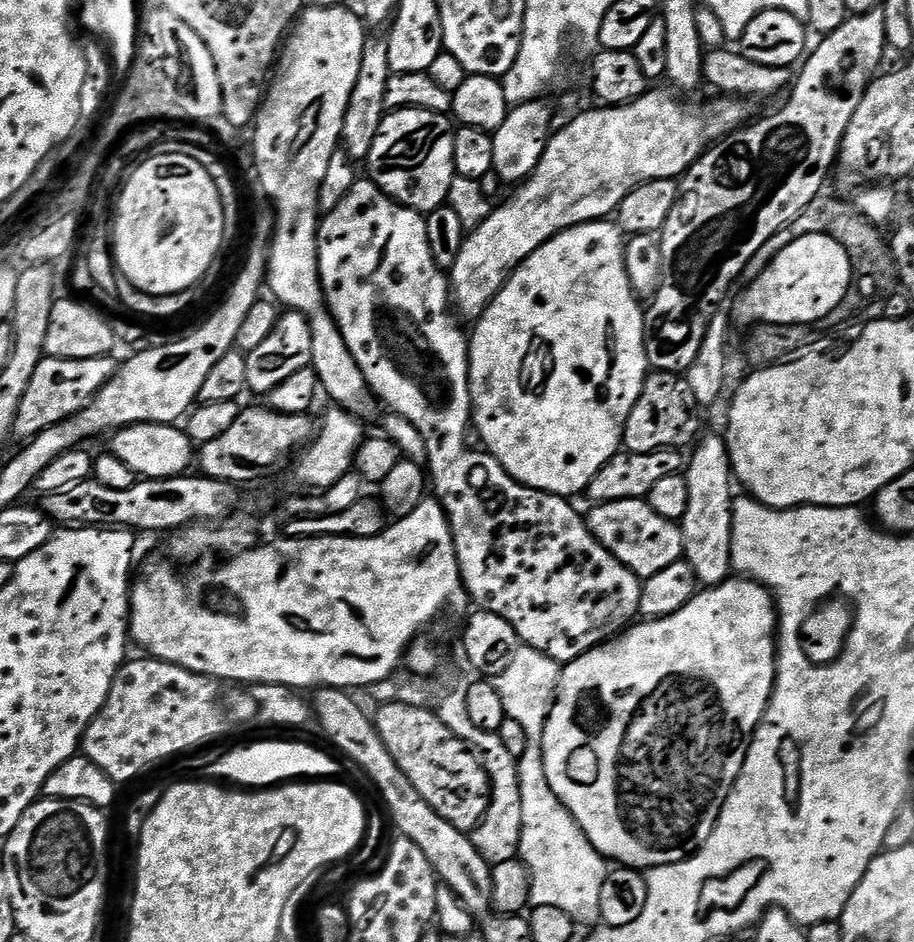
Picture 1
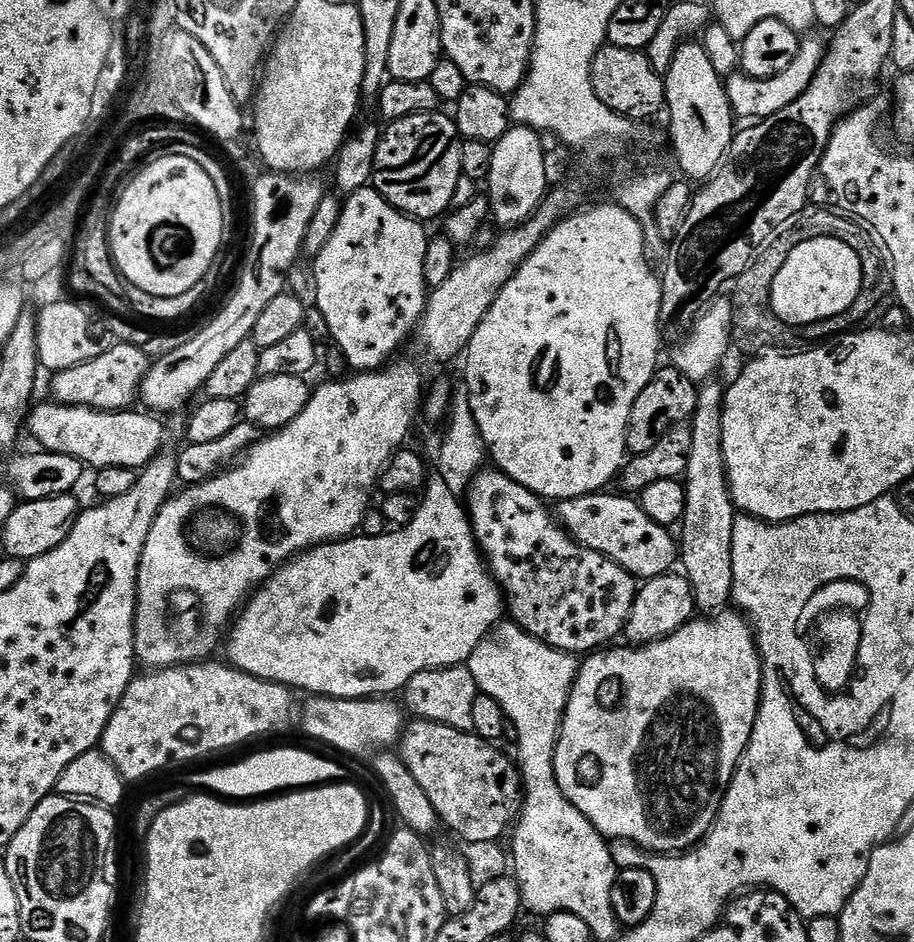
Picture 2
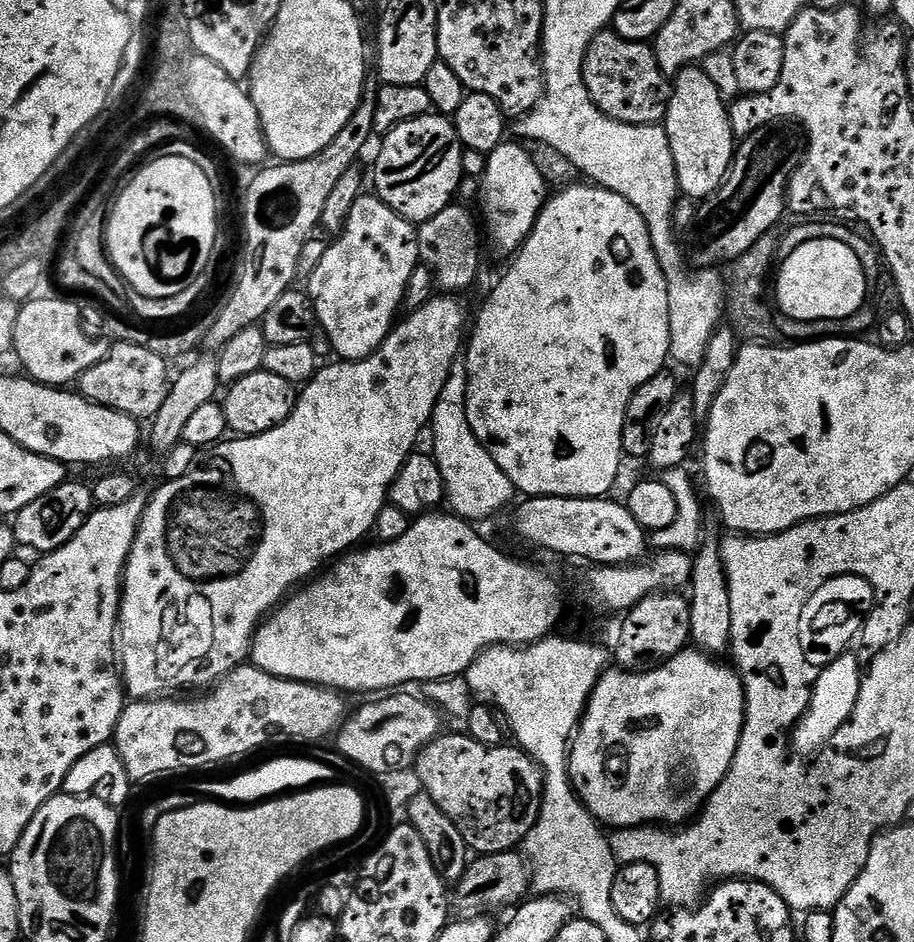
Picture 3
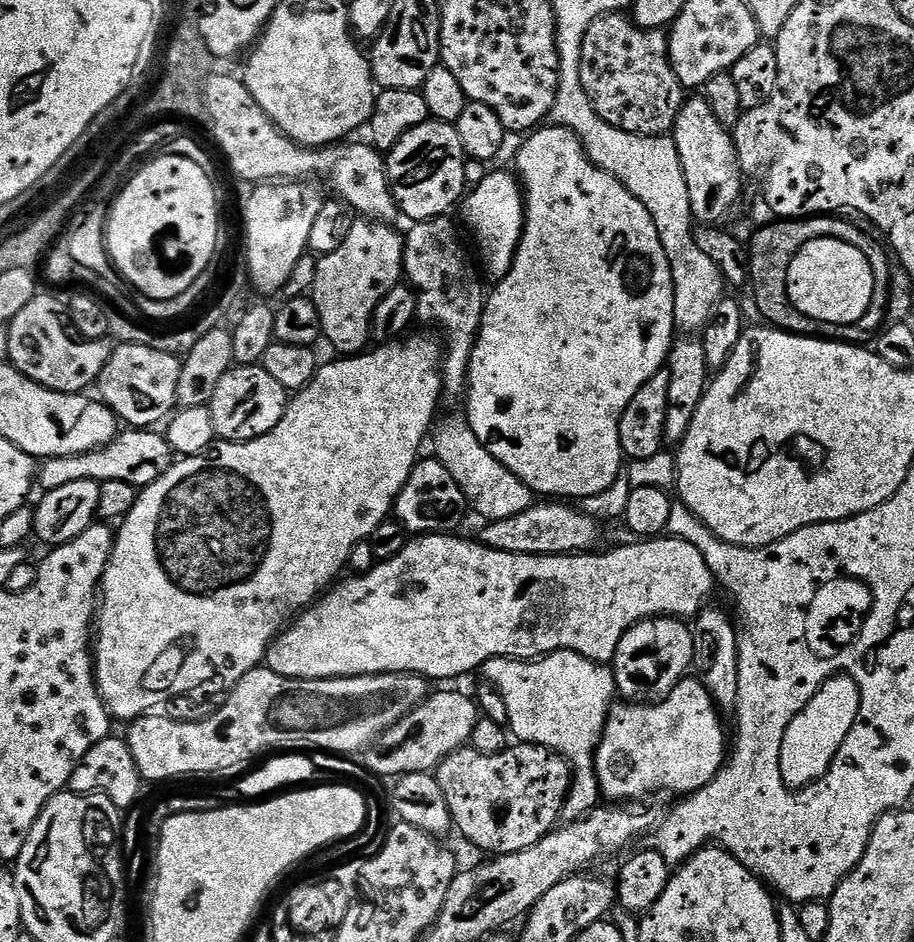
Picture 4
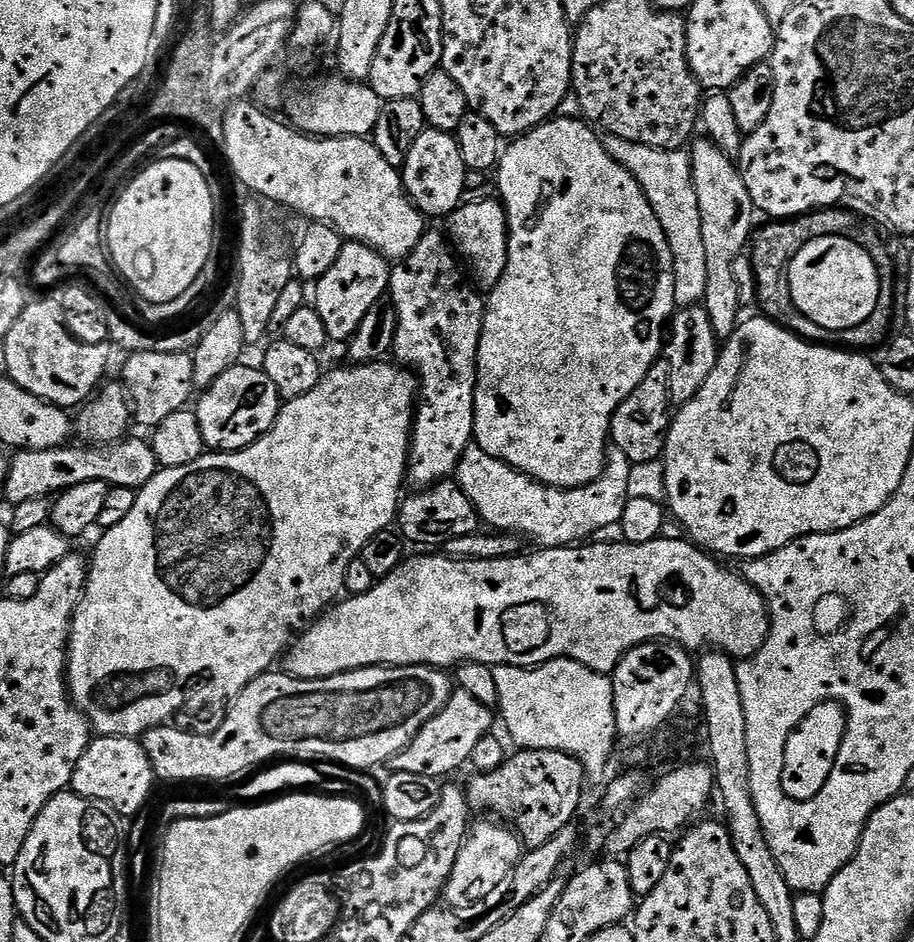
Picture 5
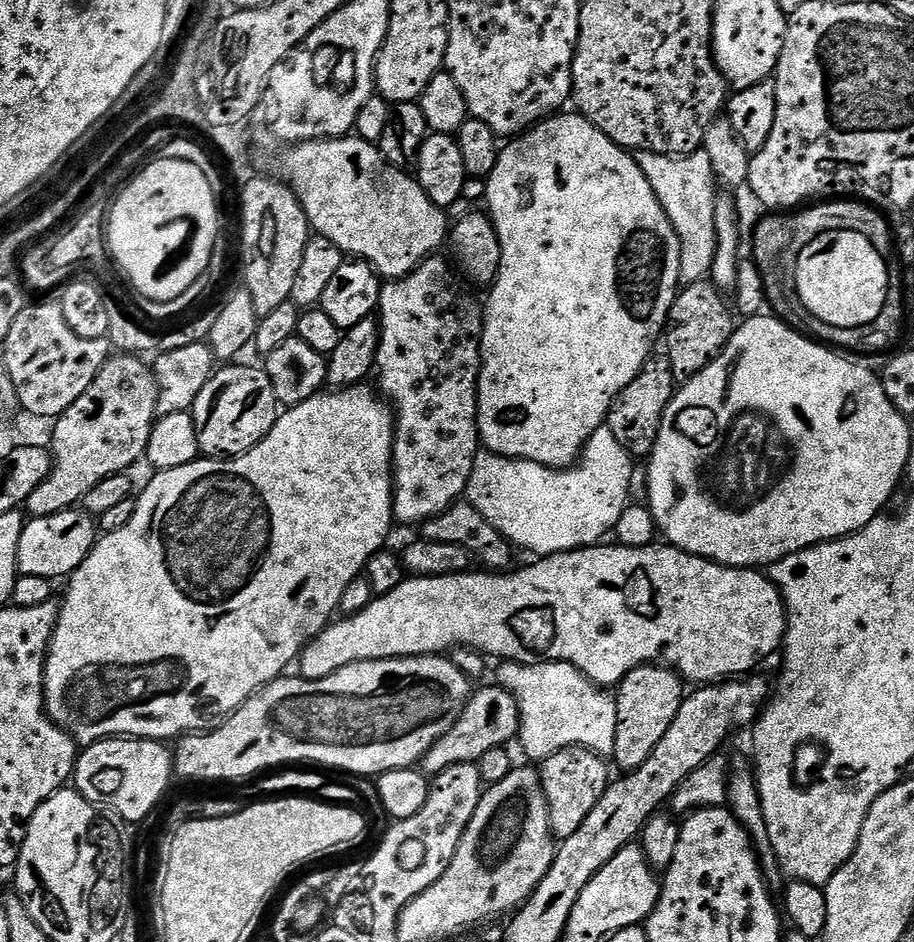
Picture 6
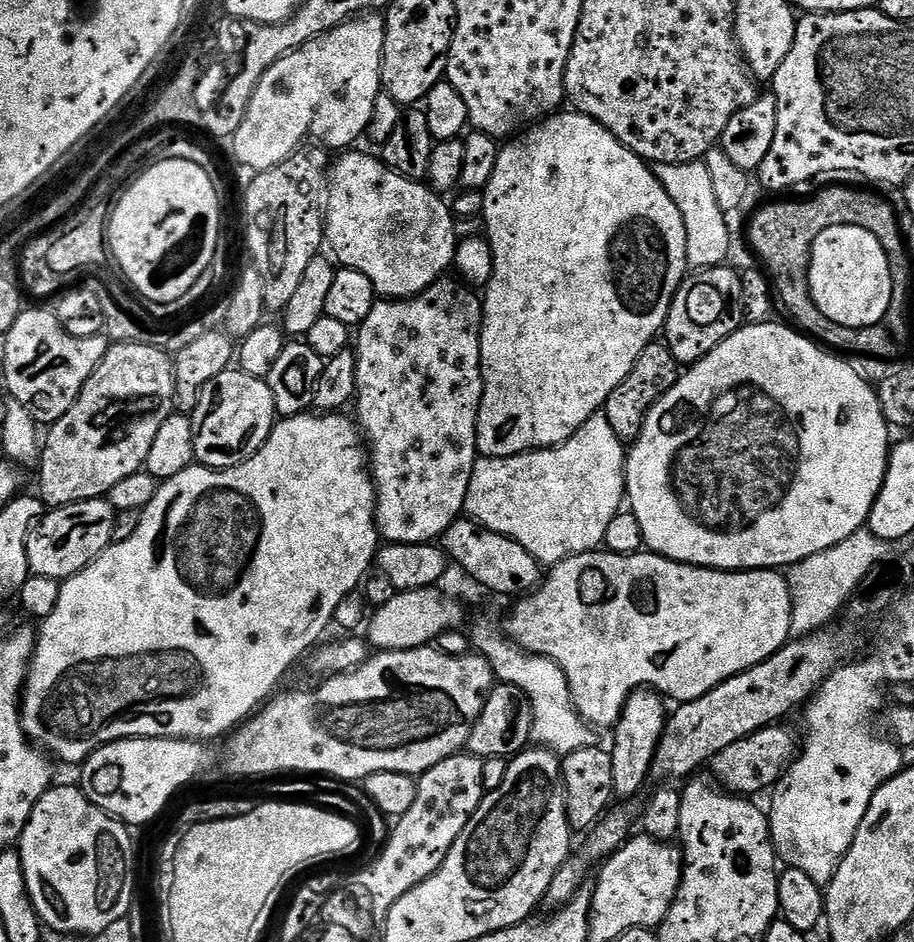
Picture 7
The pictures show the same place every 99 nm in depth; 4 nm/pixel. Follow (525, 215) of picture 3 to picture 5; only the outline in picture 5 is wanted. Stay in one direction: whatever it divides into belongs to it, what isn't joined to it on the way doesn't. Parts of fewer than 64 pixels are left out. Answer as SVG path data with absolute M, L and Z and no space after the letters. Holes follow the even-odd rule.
M499 199L480 200L477 204L461 203L446 217L447 235L463 263L470 269L471 279L477 289L490 290L498 286L508 261L508 216ZM469 264L469 265L468 265ZM472 267L472 272L471 268Z

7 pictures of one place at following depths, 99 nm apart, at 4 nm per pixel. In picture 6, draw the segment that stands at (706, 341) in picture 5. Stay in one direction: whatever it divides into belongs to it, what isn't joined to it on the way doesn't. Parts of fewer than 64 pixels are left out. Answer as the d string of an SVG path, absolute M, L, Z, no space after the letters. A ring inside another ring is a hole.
M707 279L679 289L672 309L668 311L668 323L662 336L662 348L664 344L663 351L677 382L695 378L727 346L734 331L734 312L729 301L727 304L724 300L727 300L725 293Z

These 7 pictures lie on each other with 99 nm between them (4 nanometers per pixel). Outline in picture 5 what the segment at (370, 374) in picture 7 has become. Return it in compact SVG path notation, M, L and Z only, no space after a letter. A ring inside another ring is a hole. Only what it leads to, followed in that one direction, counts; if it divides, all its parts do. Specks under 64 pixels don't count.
M432 230L425 231L424 236L418 242L418 246L414 246L414 250L410 250L410 254L405 256L403 260L399 261L391 269L388 277L390 302L398 314L398 330L394 334L394 346L392 347L391 355L403 367L411 370L418 381L418 407L416 410L416 418L412 421L410 455L408 458L408 476L410 477L411 483L413 480L416 486L437 484L439 480L449 479L455 473L456 467L460 465L462 454L474 440L474 418L476 417L476 359L478 358L478 342L482 334L486 300L478 291L475 283L466 275L465 269L462 267L461 257L454 251L449 237L443 231L440 232L432 232Z

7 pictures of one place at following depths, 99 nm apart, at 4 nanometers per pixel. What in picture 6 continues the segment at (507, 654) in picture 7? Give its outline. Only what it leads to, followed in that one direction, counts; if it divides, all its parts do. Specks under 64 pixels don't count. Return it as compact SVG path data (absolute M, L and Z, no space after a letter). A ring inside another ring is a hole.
M561 660L537 662L535 664L513 664L504 662L499 665L495 683L504 688L516 700L516 709L520 711L520 731L518 744L524 747L524 752L532 762L543 762L547 756L552 756L563 748L588 748L597 756L611 757L614 750L614 738L618 730L618 710L616 701L608 696L603 687L593 684L572 664Z

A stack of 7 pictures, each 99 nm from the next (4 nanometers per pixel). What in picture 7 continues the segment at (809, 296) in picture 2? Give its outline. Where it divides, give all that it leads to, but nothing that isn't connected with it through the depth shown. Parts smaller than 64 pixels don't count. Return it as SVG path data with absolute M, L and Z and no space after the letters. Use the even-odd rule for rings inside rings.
M830 226L830 230L822 230L822 234L814 238L808 267L808 285L812 303L818 310L822 310L825 319L838 322L838 326L874 328L883 325L884 316L892 305L892 262L886 258L882 242L878 242L878 238L874 238L868 228Z

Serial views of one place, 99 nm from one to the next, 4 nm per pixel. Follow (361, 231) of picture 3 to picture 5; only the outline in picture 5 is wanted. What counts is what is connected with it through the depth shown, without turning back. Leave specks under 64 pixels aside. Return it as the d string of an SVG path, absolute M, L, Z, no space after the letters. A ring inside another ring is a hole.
M357 242L345 243L342 254L338 254L338 262L334 262L334 266L330 266L330 270L326 270L326 274L322 274L322 278L315 281L314 284L314 288L316 288L314 306L318 310L318 314L322 314L322 322L326 325L329 341L341 340L341 342L347 342L351 340L358 330L358 326L362 326L362 318L366 318L366 314L370 314L370 306L379 304L385 299L388 292L389 275L389 261L370 245Z

